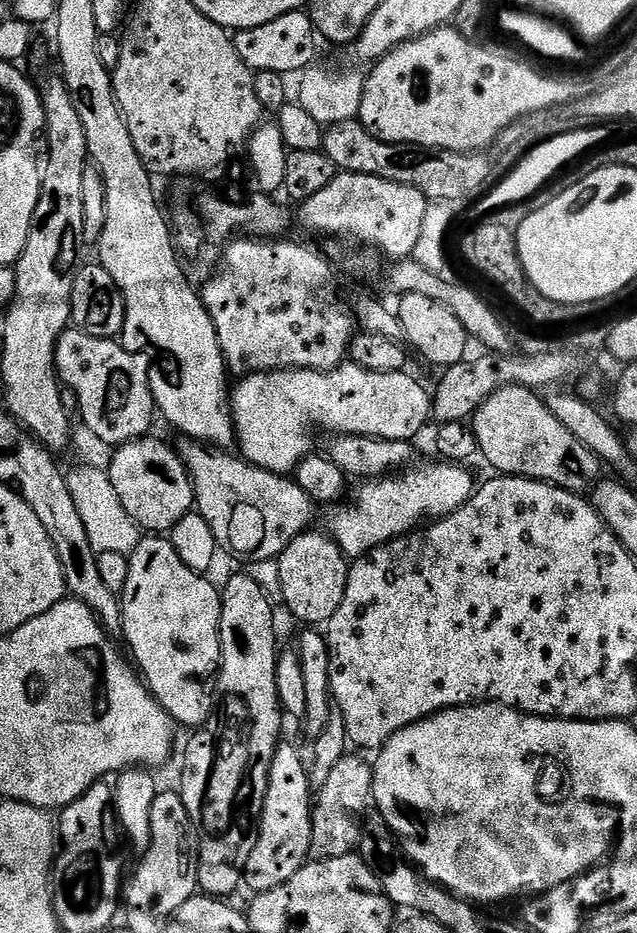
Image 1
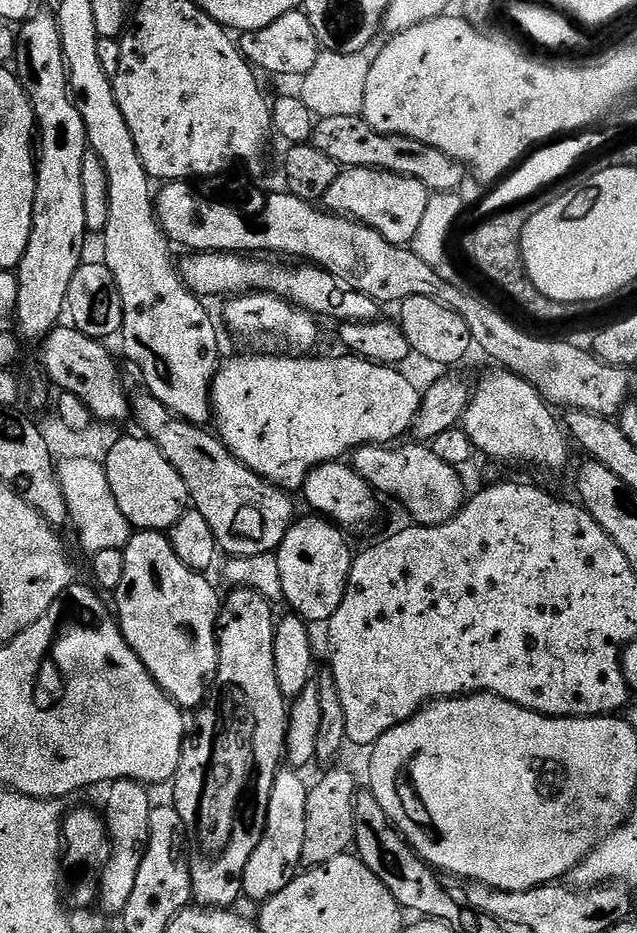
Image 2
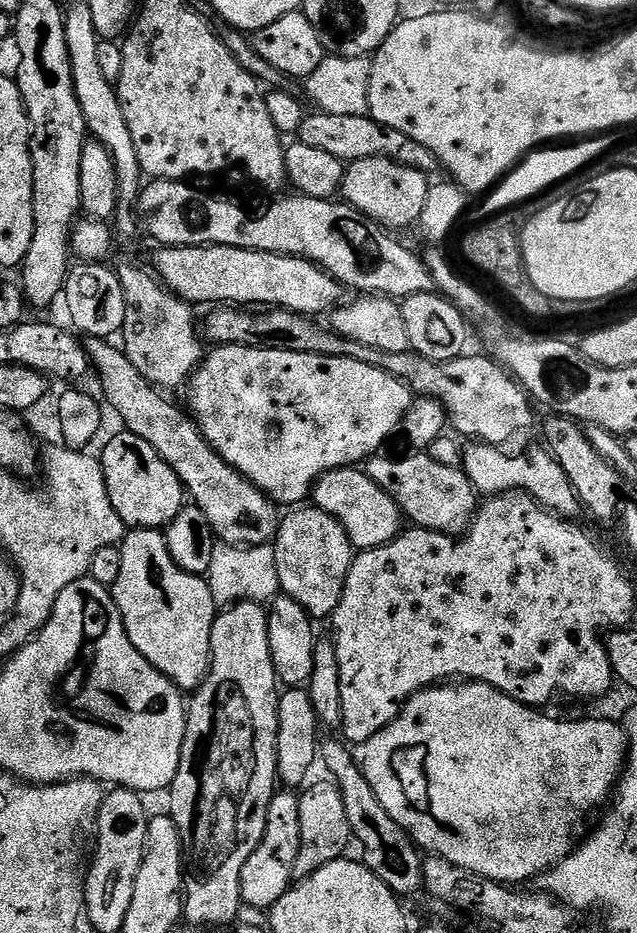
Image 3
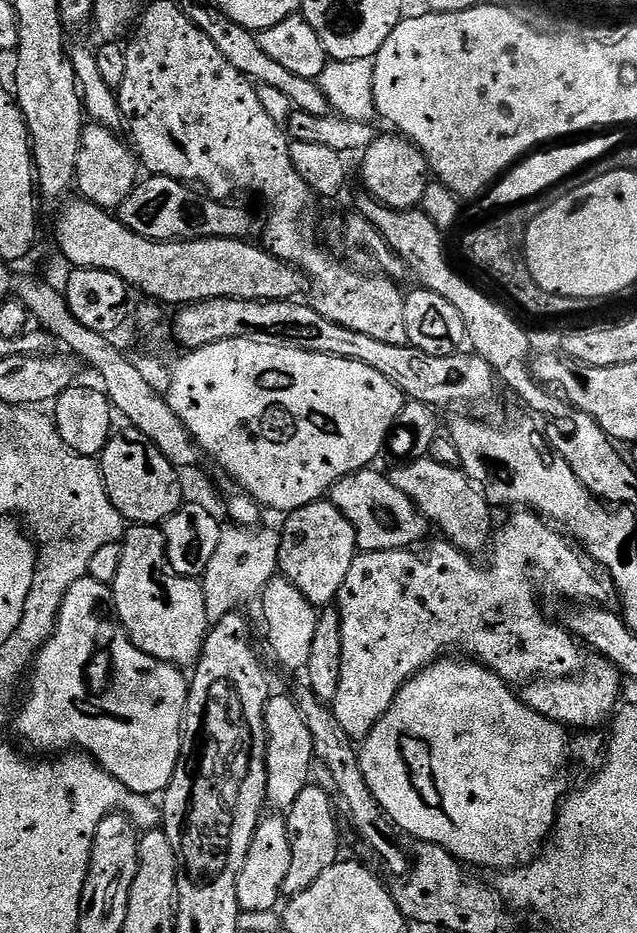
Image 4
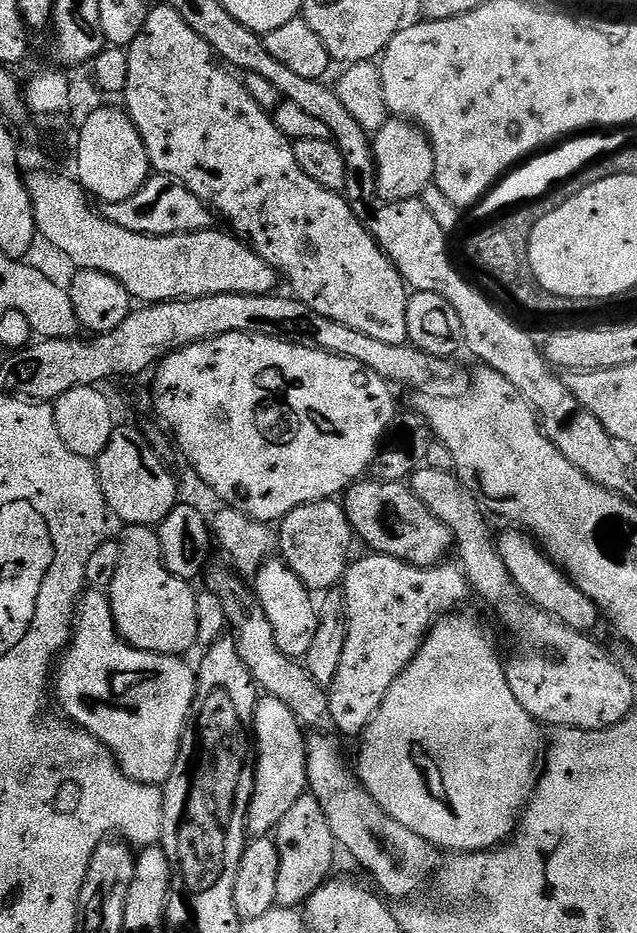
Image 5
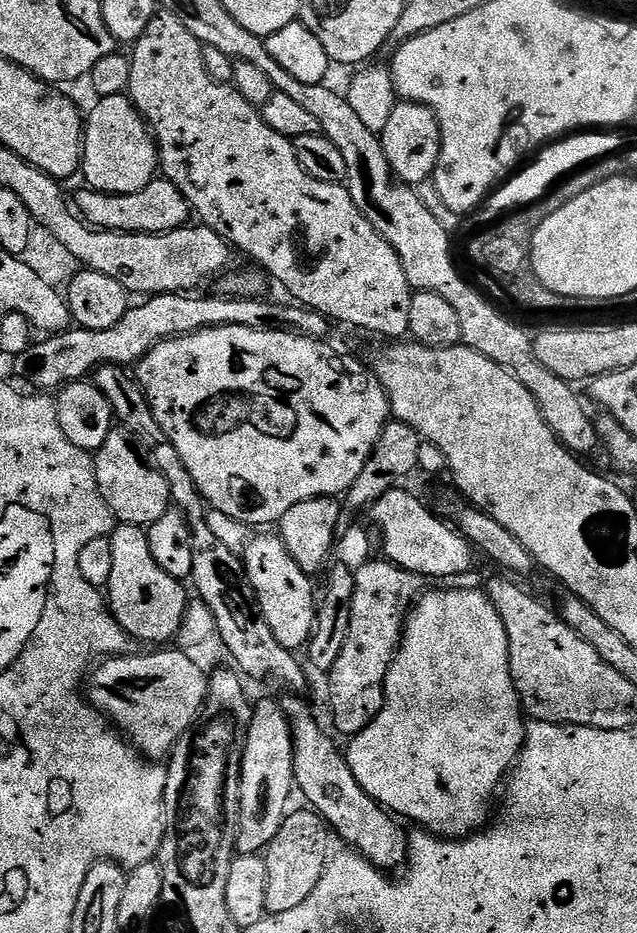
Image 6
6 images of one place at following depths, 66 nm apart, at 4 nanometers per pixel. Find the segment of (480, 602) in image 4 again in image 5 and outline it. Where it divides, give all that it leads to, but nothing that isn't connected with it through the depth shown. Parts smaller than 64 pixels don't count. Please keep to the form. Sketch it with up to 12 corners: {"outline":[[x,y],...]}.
{"outline":[[379,554],[344,573],[332,727],[359,737],[441,614],[455,563]]}

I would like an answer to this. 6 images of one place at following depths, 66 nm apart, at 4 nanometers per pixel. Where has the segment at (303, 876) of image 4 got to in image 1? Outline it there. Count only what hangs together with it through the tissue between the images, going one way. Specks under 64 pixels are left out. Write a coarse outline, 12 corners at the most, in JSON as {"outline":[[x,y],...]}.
{"outline":[[346,754],[312,805],[310,852],[349,855],[361,843],[373,765]]}

